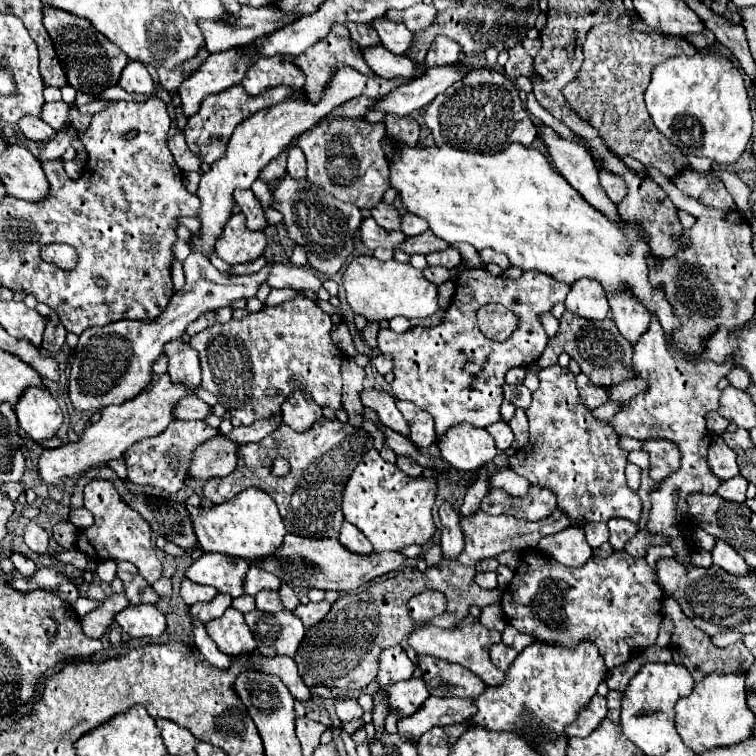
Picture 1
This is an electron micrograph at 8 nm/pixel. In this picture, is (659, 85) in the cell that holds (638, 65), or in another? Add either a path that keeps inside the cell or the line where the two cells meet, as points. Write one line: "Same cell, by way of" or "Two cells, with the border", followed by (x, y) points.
Two cells, with the border (686, 155), (654, 126), (644, 96), (651, 80), (652, 70), (657, 65), (660, 65), (672, 56), (682, 54), (695, 56), (700, 52)

